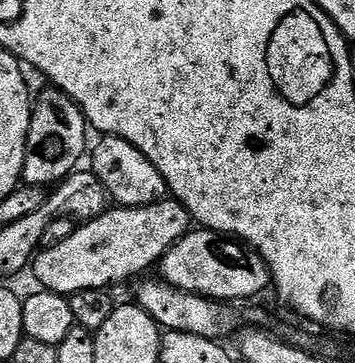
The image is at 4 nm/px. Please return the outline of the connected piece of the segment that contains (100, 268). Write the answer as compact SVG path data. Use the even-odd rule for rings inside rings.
M165 200L146 208L116 206L105 210L89 222L77 225L74 233L66 240L62 240L62 244L43 247L31 263L30 270L31 273L36 273L39 285L43 289L55 294L71 296L87 290L108 290L119 282L128 282L131 278L139 279L144 276L139 274L146 273L151 266L153 269L175 242L183 240L192 225L193 220L186 212L186 208L175 200Z

